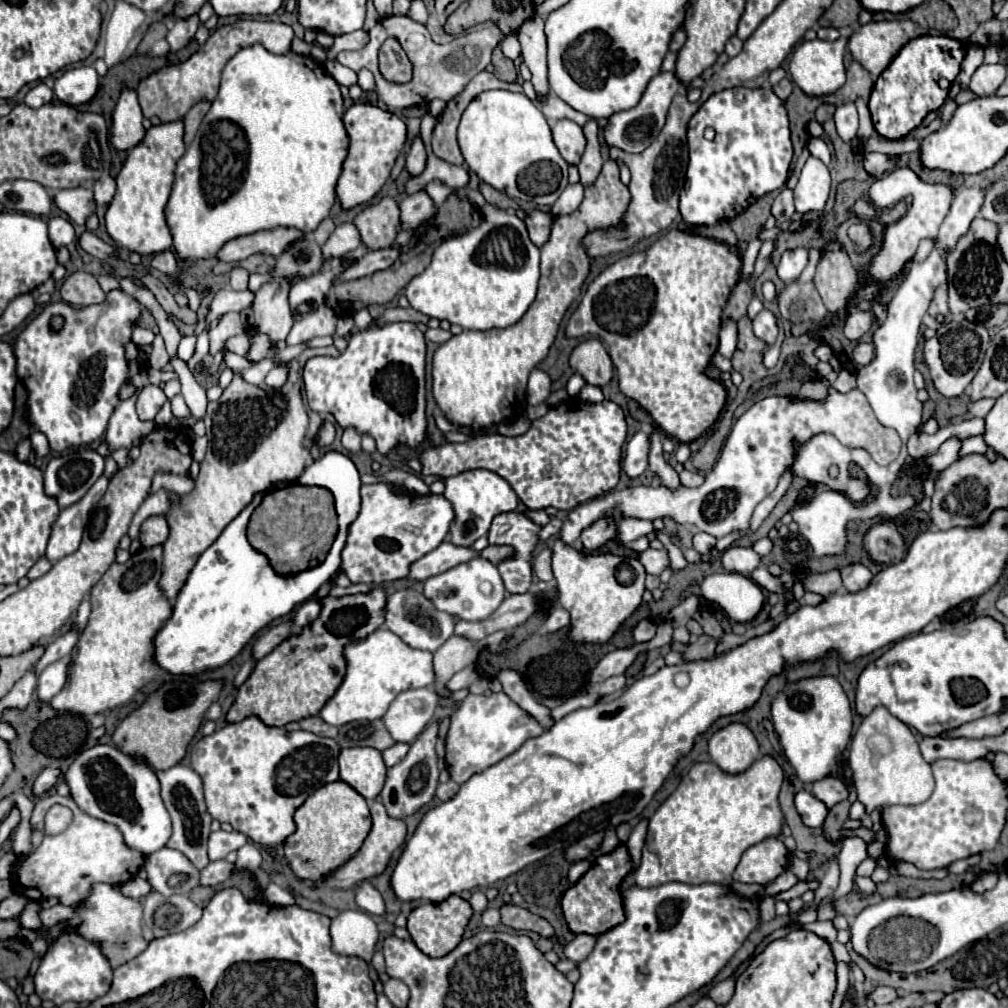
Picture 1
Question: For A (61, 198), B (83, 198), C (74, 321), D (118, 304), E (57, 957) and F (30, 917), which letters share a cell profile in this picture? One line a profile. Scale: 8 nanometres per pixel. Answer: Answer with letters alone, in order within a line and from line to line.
A B
C D
E
F

